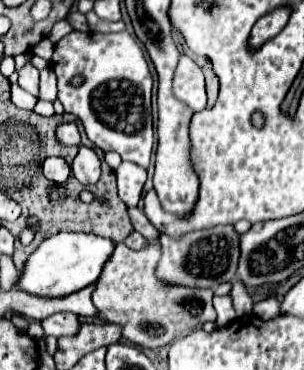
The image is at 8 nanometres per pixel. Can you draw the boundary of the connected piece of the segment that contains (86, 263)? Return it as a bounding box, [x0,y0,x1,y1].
[19,233,115,297]

